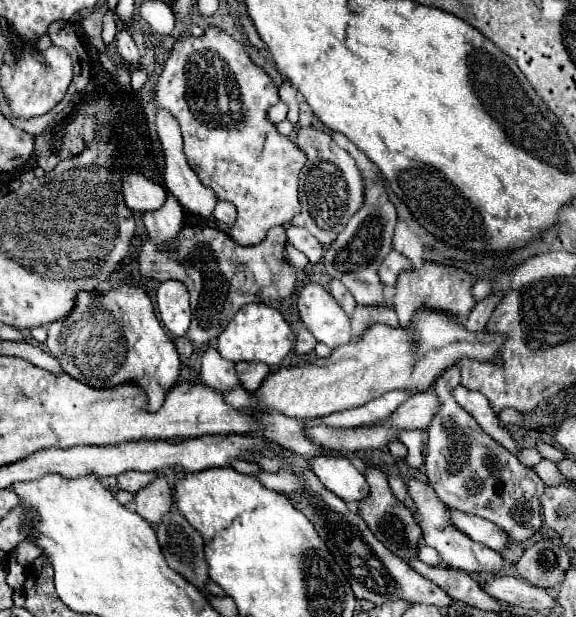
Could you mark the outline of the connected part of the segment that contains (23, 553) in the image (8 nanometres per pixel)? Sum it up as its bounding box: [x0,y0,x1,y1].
[17,543,41,565]

